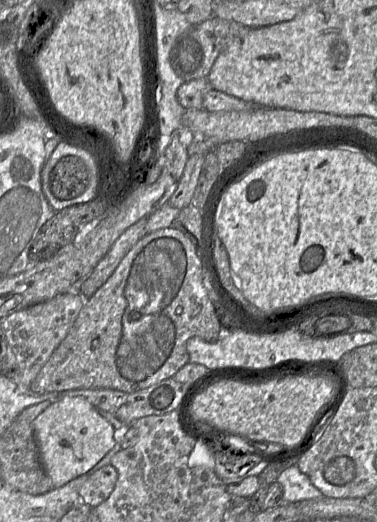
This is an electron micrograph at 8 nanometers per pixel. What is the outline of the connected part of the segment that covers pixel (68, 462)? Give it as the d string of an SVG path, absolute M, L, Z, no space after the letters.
M65 397L50 404L33 422L33 434L45 473L54 487L89 472L116 446L114 426L83 397Z

